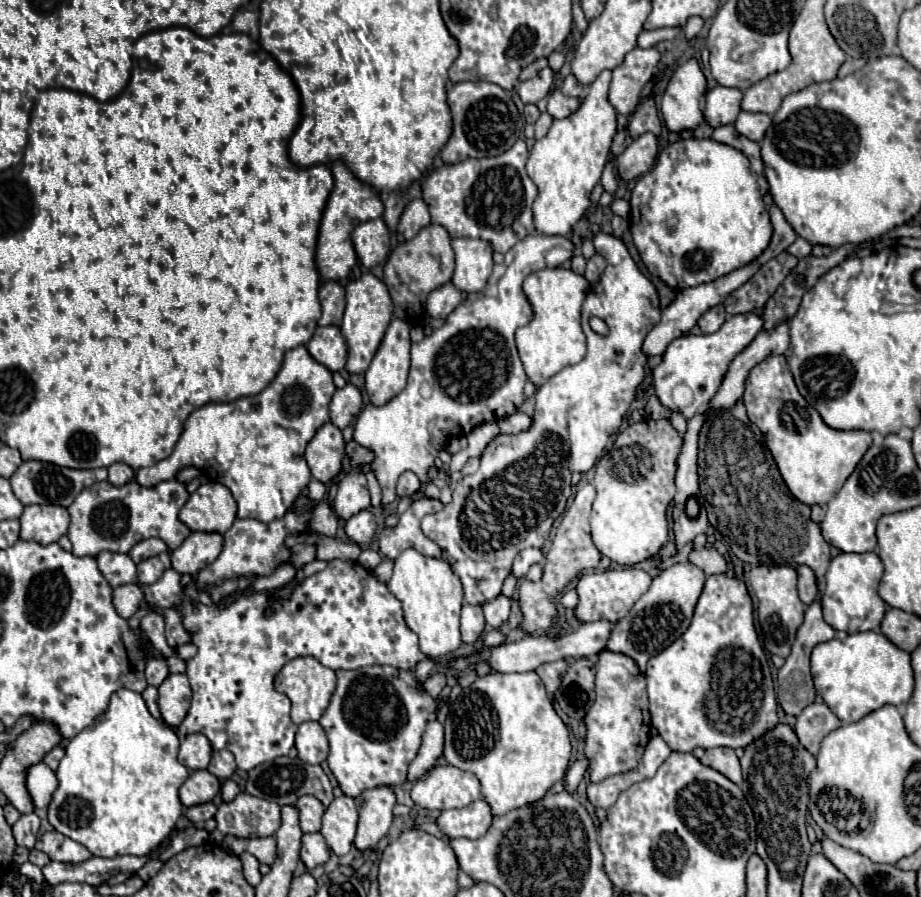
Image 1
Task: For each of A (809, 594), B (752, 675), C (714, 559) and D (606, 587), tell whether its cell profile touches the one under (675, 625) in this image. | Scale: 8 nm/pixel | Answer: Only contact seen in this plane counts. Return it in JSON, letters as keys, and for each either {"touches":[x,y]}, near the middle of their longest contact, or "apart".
{"A":"apart","B":{"touches":[683,632]},"C":{"touches":[697,567]},"D":{"touches":[634,603]}}

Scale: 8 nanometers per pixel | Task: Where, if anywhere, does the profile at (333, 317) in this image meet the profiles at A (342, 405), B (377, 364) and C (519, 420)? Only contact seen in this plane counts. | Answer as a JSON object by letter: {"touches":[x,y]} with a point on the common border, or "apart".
{"A":"apart","B":"apart","C":"apart"}

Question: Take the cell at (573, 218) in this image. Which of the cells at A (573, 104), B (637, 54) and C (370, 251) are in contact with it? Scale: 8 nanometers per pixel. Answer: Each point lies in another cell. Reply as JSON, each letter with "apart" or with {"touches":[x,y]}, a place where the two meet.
{"A":{"touches":[572,113]},"B":{"touches":[608,94]},"C":"apart"}

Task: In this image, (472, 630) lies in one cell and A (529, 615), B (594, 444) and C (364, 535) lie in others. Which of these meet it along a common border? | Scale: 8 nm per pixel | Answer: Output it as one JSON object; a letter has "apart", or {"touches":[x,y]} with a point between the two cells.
{"A":"apart","B":{"touches":[472,604]},"C":"apart"}

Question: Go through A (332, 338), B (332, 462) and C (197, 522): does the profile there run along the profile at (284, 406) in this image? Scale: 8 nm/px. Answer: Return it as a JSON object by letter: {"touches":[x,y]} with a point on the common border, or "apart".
{"A":{"touches":[317,360]},"B":{"touches":[306,447]},"C":{"touches":[229,491]}}

